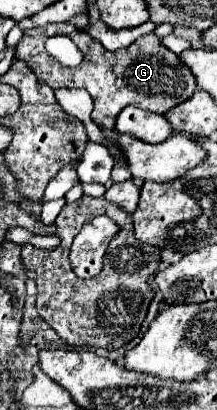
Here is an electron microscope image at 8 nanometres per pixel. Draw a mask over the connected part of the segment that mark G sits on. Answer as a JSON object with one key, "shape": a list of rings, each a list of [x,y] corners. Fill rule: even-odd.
{"shape":[[[48,24],[40,26],[34,30],[24,30],[22,40],[16,46],[16,58],[24,60],[32,72],[36,74],[40,84],[48,84],[52,90],[58,88],[84,88],[90,92],[94,100],[94,110],[92,110],[92,120],[104,128],[114,128],[116,116],[120,114],[122,108],[126,106],[136,106],[142,110],[150,110],[156,114],[166,114],[172,106],[188,100],[194,90],[196,82],[192,78],[192,72],[186,70],[186,66],[180,66],[176,62],[174,52],[164,48],[154,34],[144,34],[136,42],[132,42],[126,48],[120,48],[116,52],[106,50],[100,42],[92,40],[86,32],[80,32],[72,26],[64,24]],[[66,30],[66,32],[62,32]],[[56,34],[66,34],[78,50],[84,54],[84,60],[76,68],[62,66],[58,60],[54,60],[46,48],[44,42],[50,36]]]}

